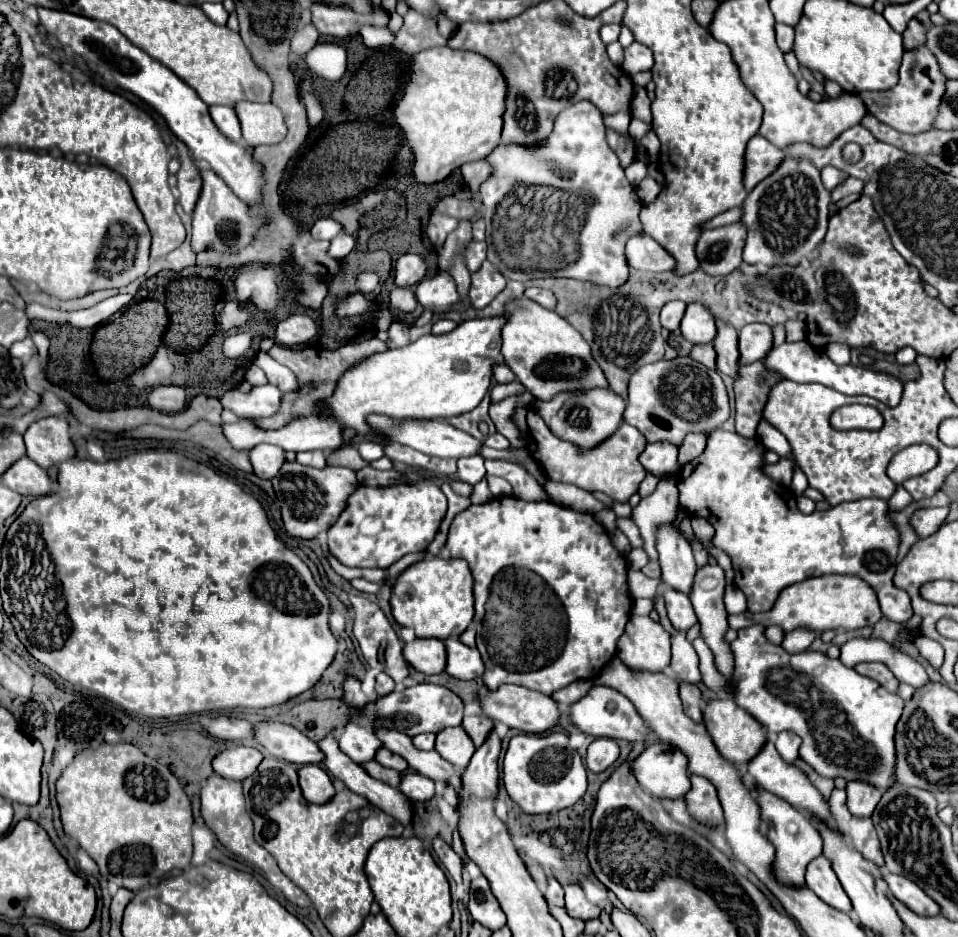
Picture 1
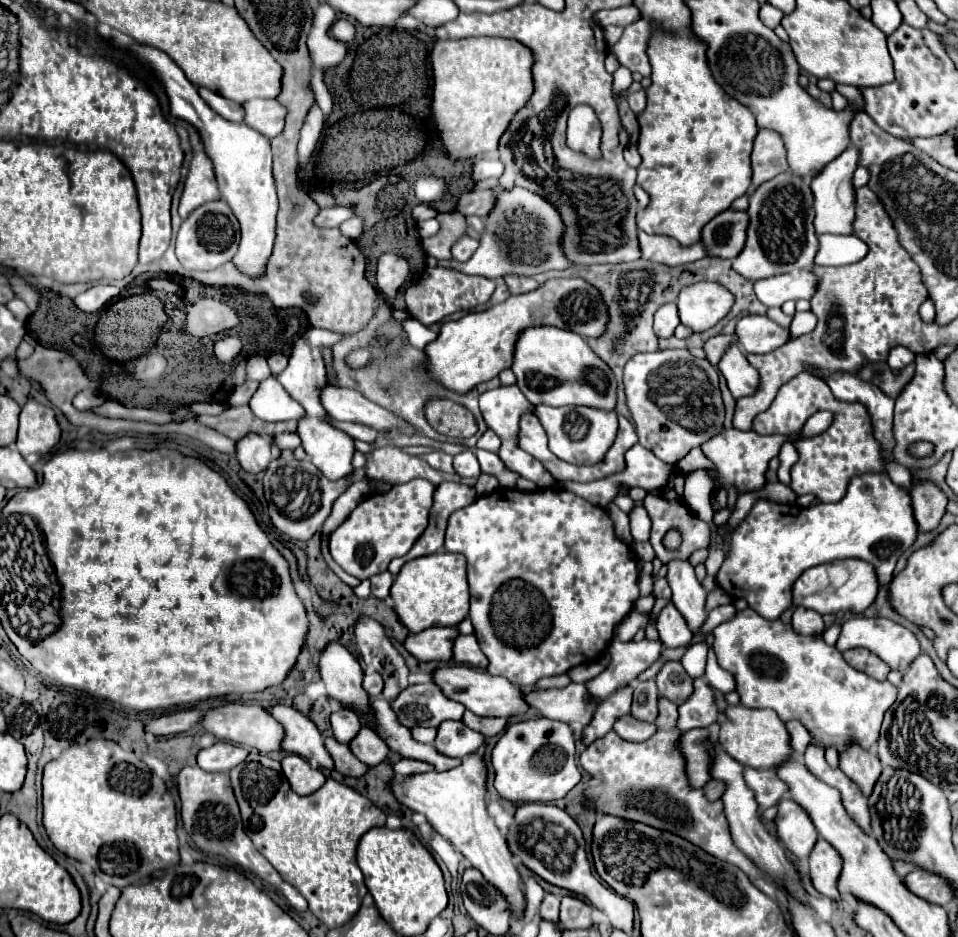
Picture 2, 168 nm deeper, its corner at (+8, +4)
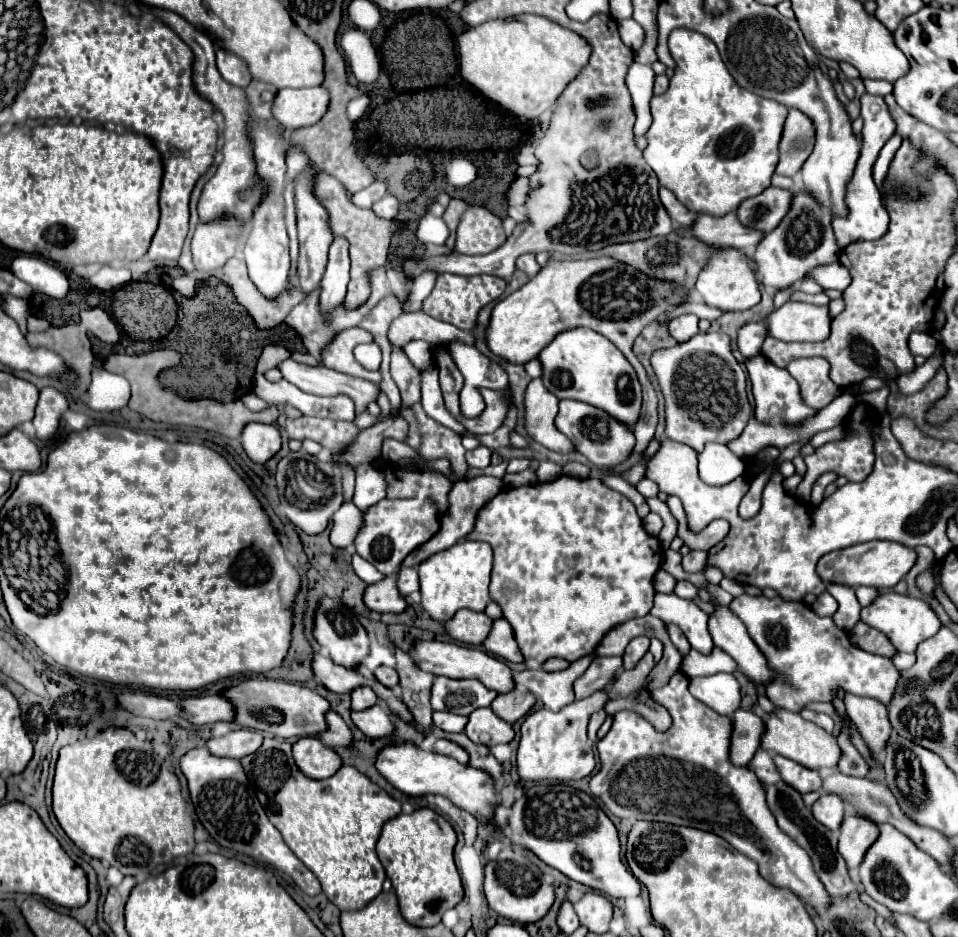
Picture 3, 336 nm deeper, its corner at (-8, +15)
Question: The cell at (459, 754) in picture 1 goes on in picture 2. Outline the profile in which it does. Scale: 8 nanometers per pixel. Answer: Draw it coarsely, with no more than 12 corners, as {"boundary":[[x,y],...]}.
{"boundary":[[444,721],[432,745],[462,759],[478,751],[484,737],[462,721]]}

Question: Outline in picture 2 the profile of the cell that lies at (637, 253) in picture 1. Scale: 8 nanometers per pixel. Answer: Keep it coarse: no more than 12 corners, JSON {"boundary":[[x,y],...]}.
{"boundary":[[638,231],[644,261],[674,267],[706,257],[700,241]]}

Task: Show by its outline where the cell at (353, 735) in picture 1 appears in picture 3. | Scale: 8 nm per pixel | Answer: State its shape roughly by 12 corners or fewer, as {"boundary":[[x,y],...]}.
{"boundary":[[354,688],[352,710],[366,710],[378,700],[372,688]]}

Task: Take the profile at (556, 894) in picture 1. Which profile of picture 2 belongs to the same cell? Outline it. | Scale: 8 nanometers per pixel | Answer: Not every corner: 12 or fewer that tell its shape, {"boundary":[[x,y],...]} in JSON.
{"boundary":[[546,893],[540,905],[542,919],[558,921],[560,899]]}

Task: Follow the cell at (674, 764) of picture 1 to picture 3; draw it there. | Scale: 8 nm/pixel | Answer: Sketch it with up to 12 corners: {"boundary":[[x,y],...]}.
{"boundary":[[736,710],[730,760],[746,766],[760,748],[764,720]]}

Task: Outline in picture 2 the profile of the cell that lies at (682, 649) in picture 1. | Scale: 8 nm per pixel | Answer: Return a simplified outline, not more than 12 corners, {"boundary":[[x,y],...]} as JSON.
{"boundary":[[704,677],[678,707],[678,729],[710,727],[718,709]]}

